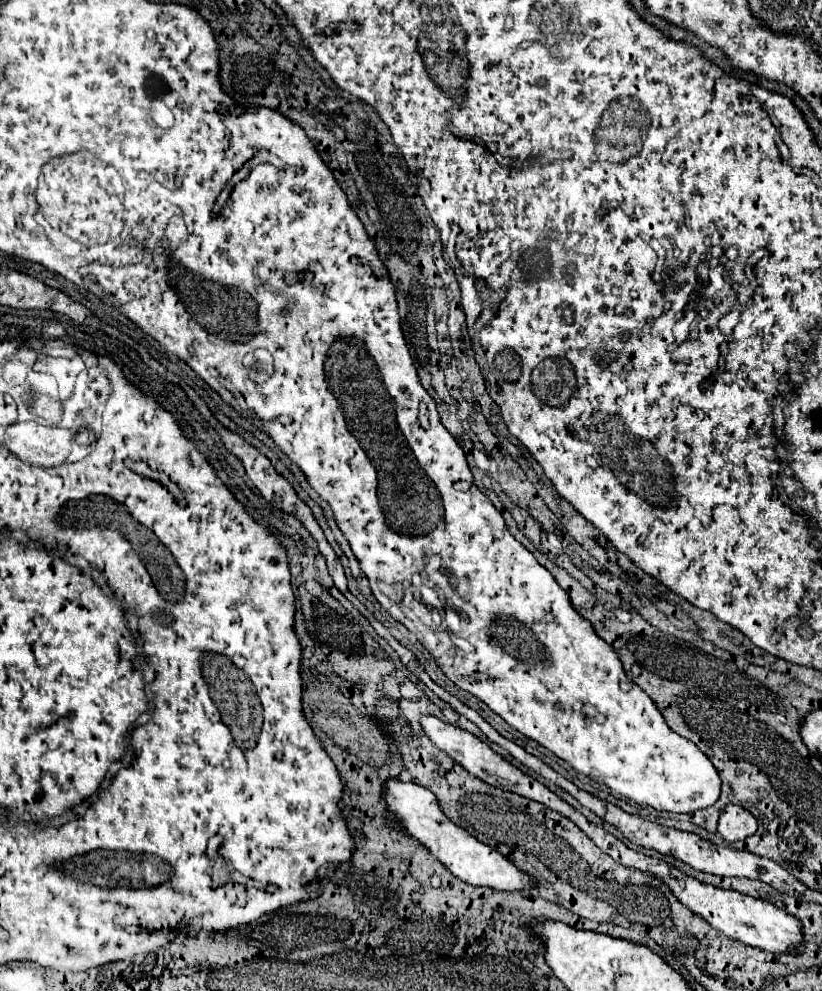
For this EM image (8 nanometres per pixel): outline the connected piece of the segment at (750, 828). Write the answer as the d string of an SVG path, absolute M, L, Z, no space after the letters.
M727 805L721 809L717 833L725 841L741 841L751 837L757 831L757 819L739 805Z

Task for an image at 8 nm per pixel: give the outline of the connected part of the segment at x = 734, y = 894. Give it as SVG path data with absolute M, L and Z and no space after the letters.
M679 871L675 877L671 877L671 875L663 877L663 881L687 909L691 909L695 915L703 917L713 929L717 929L719 933L723 933L731 939L737 939L741 943L747 943L747 945L753 945L753 947L759 947L759 949L765 949L771 953L773 951L791 951L803 941L801 923L795 917L791 917L787 911L775 907L769 901L755 899L755 897L743 895L739 891L727 891L721 887L701 883Z

